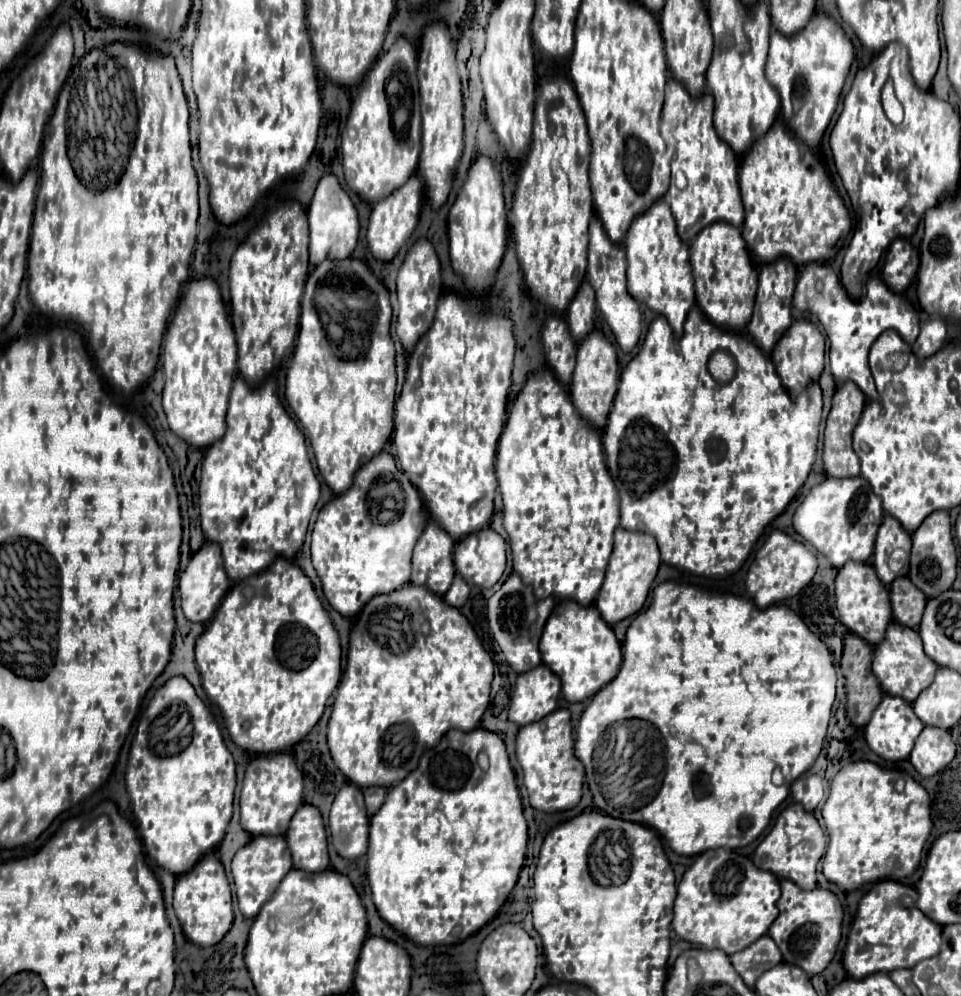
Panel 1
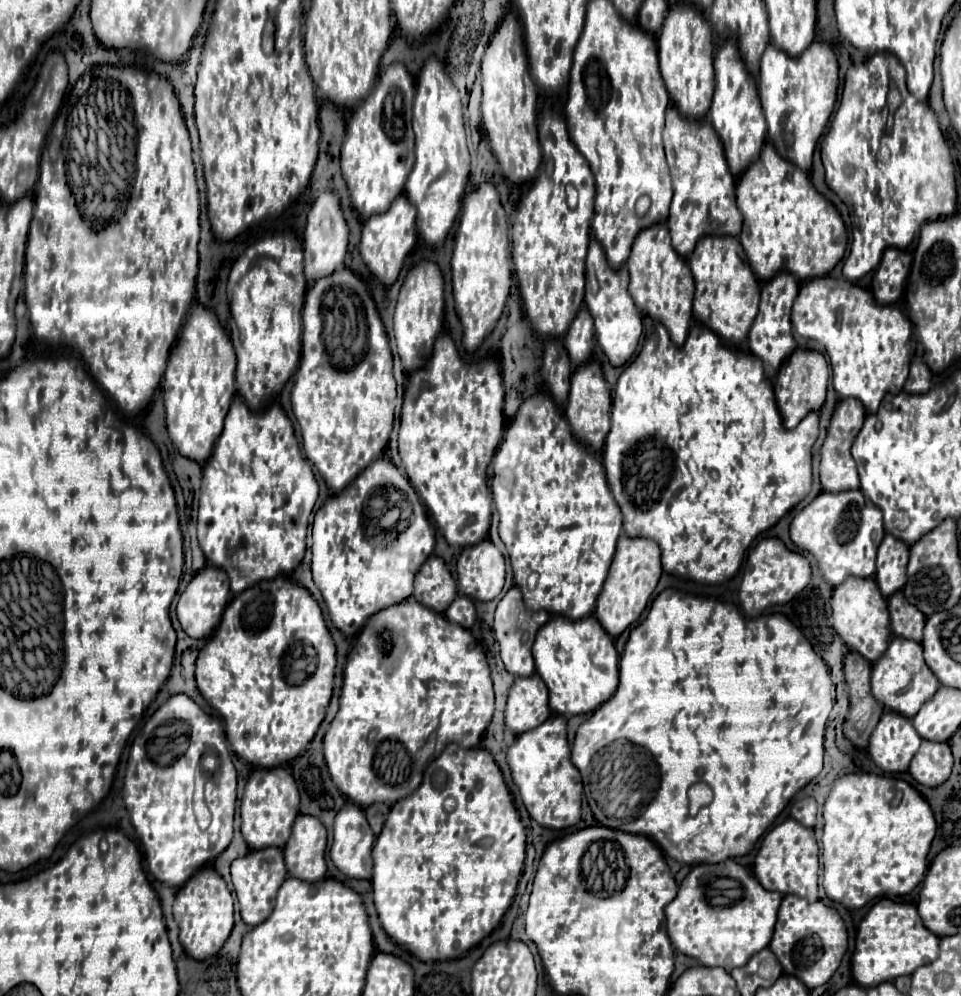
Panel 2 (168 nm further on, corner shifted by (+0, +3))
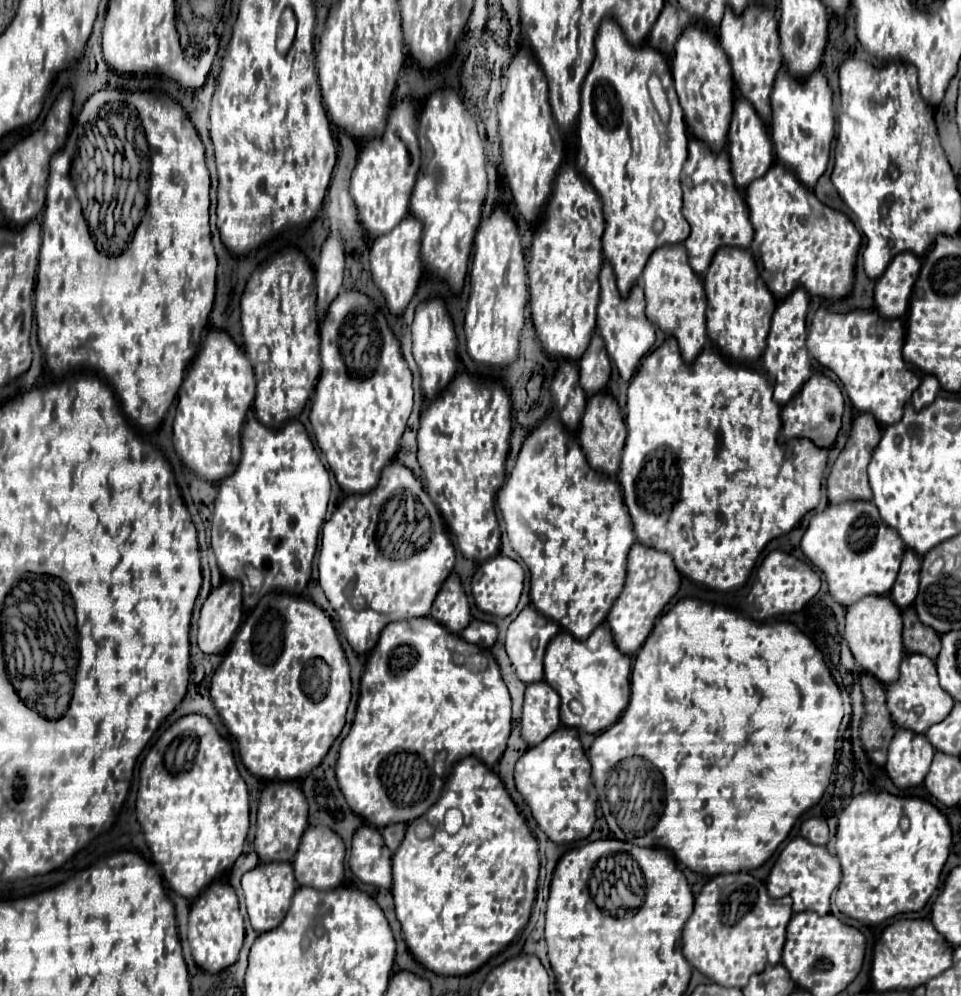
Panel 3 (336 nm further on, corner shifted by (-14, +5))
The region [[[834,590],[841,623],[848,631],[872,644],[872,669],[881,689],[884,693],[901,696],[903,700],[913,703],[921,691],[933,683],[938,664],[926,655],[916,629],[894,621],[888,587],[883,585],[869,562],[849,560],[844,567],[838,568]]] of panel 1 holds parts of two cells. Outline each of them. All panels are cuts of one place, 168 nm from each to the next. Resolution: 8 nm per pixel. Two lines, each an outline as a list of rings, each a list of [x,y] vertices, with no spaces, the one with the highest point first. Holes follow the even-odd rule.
[[[849,560],[844,567],[838,568],[834,581],[836,605],[841,623],[848,631],[857,634],[869,644],[881,643],[888,624],[894,621],[888,587],[877,577],[870,563]]]
[[[892,621],[888,624],[881,643],[872,645],[872,648],[874,651],[873,674],[879,679],[884,693],[901,696],[903,700],[913,703],[921,691],[933,683],[938,664],[926,655],[916,629]]]

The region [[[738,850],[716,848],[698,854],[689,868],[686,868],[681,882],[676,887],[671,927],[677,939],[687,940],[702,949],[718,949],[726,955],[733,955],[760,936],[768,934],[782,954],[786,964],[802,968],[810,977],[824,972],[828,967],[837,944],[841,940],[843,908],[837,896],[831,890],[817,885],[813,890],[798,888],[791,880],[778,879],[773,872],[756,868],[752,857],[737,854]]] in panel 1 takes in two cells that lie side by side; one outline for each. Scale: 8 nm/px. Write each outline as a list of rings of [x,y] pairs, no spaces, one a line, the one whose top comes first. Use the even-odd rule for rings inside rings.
[[[727,848],[707,850],[706,852],[702,852],[702,854],[696,855],[693,864],[691,864],[689,868],[686,868],[685,874],[683,874],[683,878],[681,878],[681,882],[677,884],[676,897],[673,905],[673,919],[671,927],[673,933],[676,934],[677,939],[687,940],[687,942],[690,942],[702,949],[718,949],[725,952],[726,955],[733,955],[734,952],[739,952],[740,950],[743,950],[743,948],[749,947],[749,944],[755,942],[755,940],[759,939],[760,936],[768,934],[769,927],[771,927],[771,924],[779,915],[778,900],[781,896],[780,879],[773,875],[773,872],[756,868],[755,864],[752,862],[752,857],[743,856],[737,853],[738,850]]]
[[[780,879],[781,896],[778,900],[779,915],[768,930],[786,964],[802,968],[810,977],[824,972],[828,967],[837,944],[841,940],[843,908],[831,890],[817,885],[813,890],[798,888],[791,880]]]

